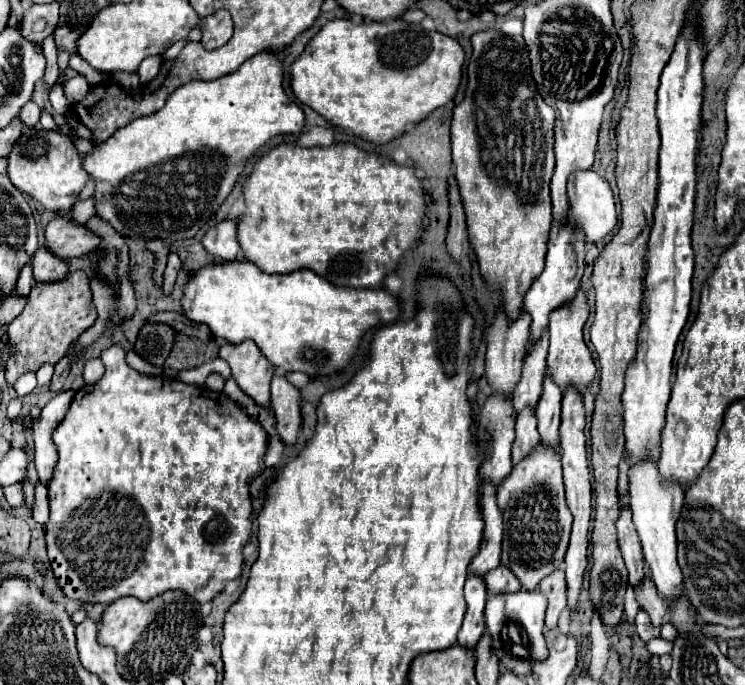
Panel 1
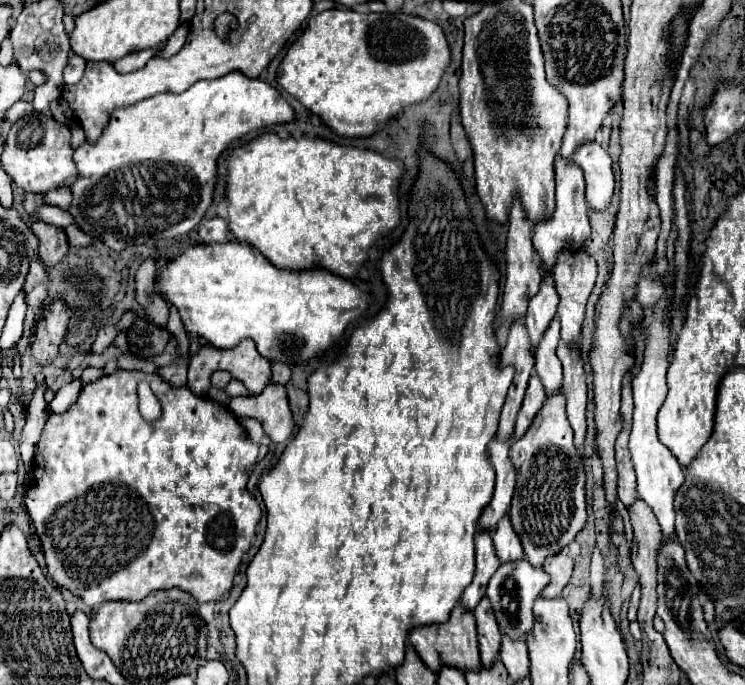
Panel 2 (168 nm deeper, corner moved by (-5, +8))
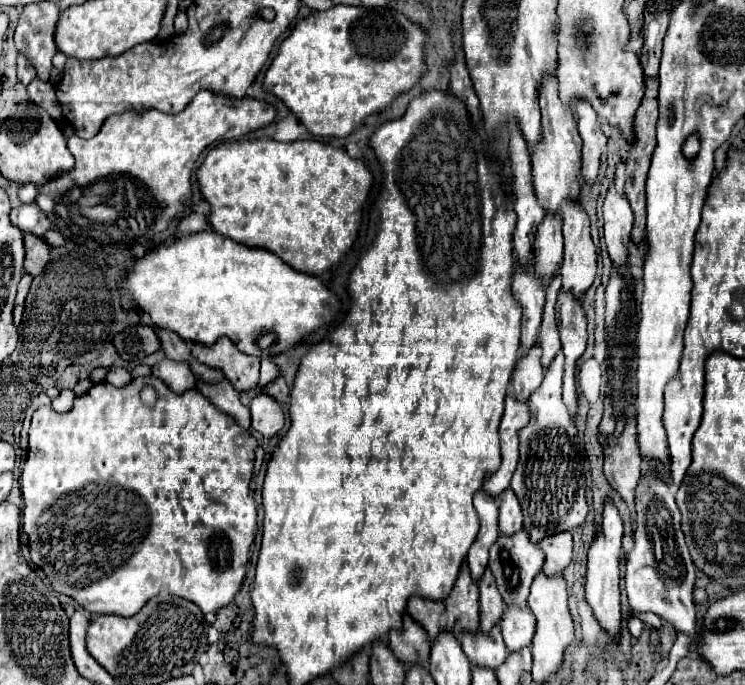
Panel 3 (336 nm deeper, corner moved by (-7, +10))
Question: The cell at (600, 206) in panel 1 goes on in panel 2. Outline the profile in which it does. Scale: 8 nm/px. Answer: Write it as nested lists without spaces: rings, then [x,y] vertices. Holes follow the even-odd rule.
[[[597,142],[583,144],[575,154],[573,162],[583,170],[587,184],[587,202],[591,210],[603,212],[609,208],[615,194],[615,174],[611,168],[611,156]]]

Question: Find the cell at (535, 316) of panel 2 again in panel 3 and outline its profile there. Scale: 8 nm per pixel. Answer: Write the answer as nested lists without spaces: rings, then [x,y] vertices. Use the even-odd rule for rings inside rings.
[[[547,212],[541,224],[537,226],[533,254],[535,270],[539,270],[539,276],[543,278],[545,284],[551,282],[563,260],[563,236],[559,212]]]

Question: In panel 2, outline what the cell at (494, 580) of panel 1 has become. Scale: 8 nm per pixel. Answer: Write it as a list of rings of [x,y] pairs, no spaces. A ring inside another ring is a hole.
[[[505,516],[505,520],[501,520],[501,524],[497,526],[497,532],[493,532],[493,544],[495,544],[495,552],[499,562],[519,562],[523,560],[523,548],[521,542],[517,540],[517,534],[513,532],[513,526],[509,524],[509,518]]]

